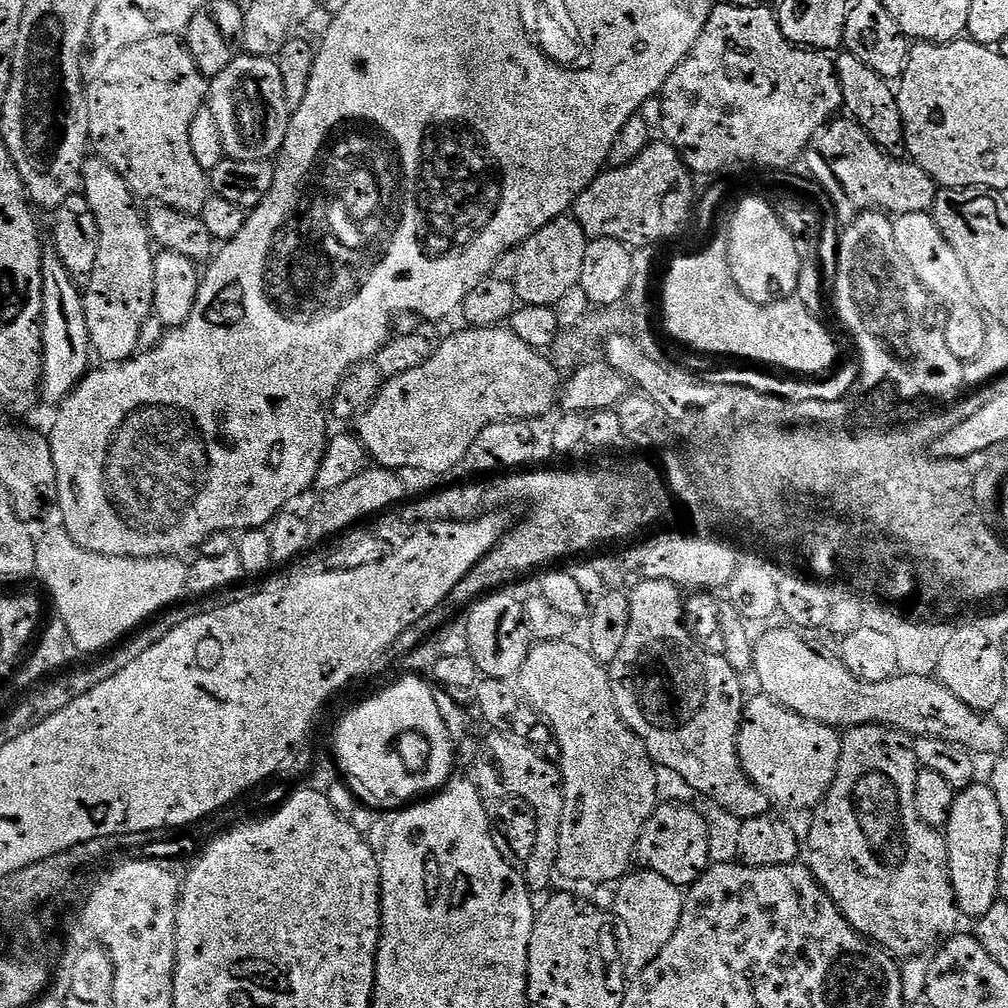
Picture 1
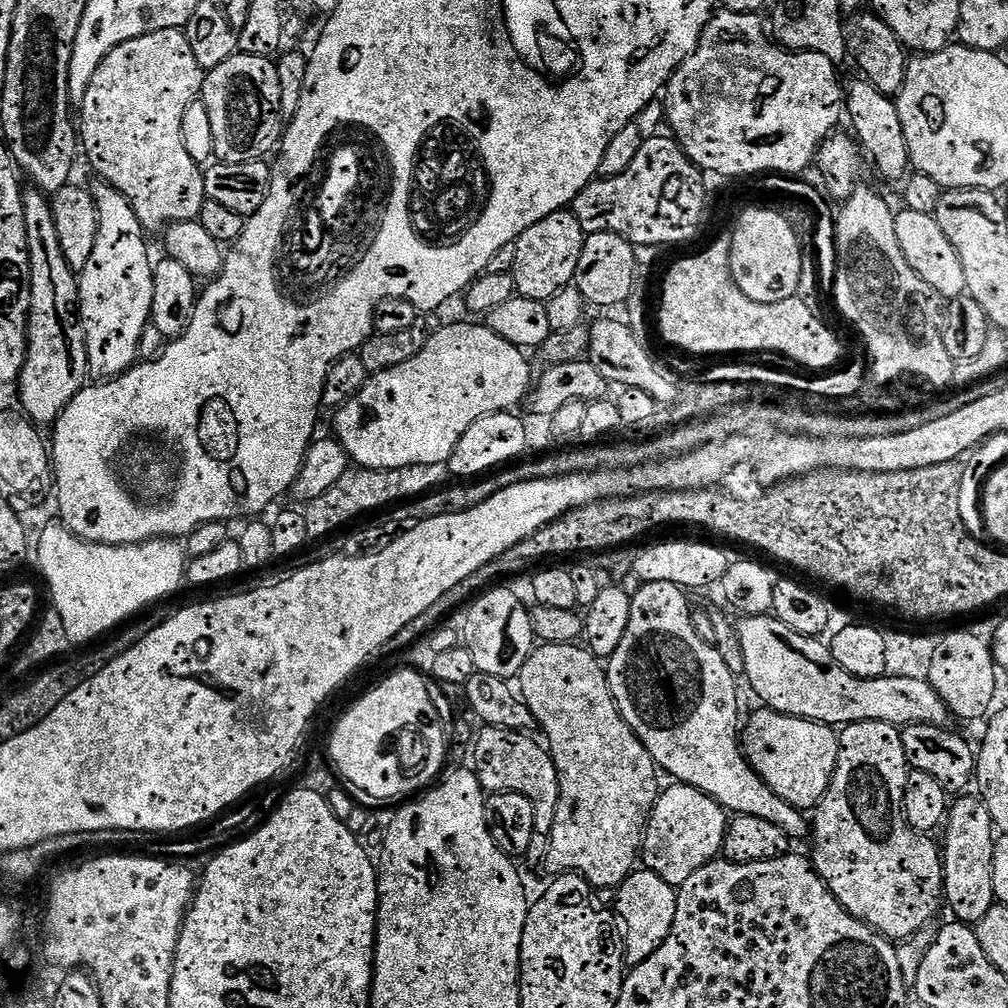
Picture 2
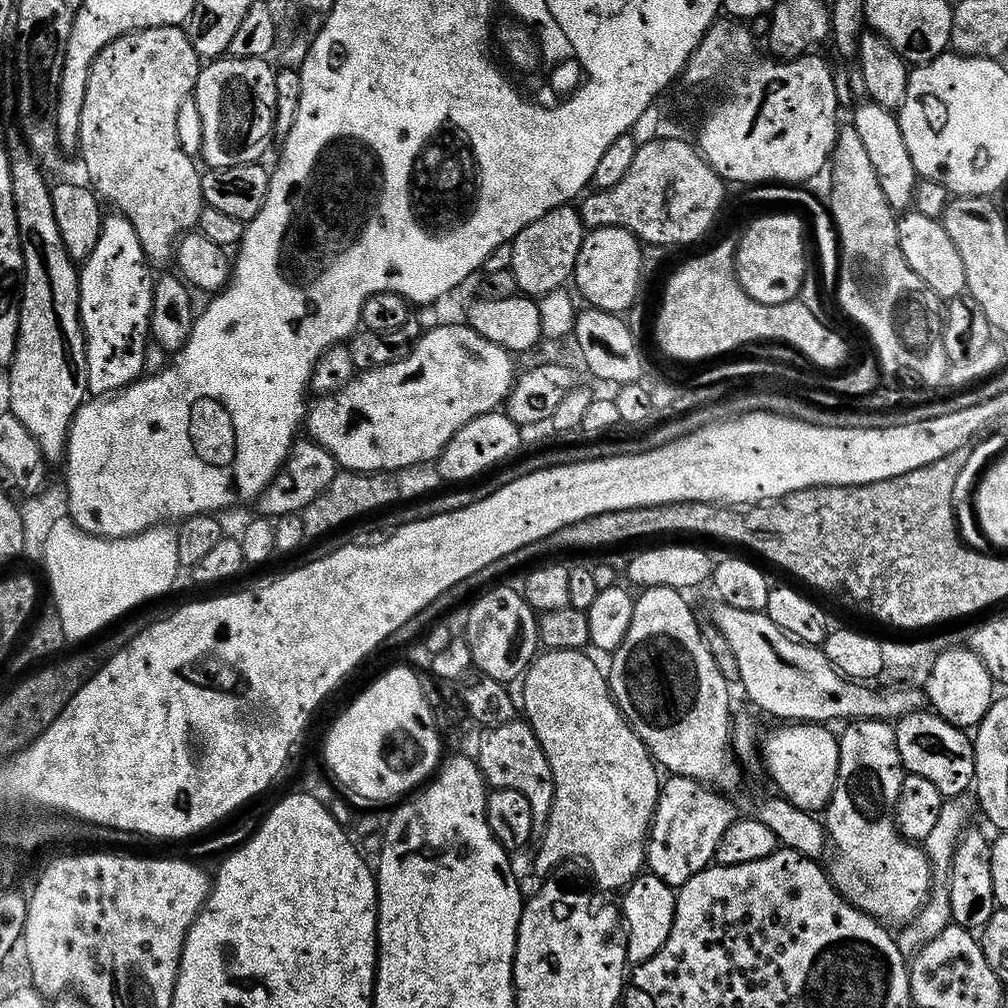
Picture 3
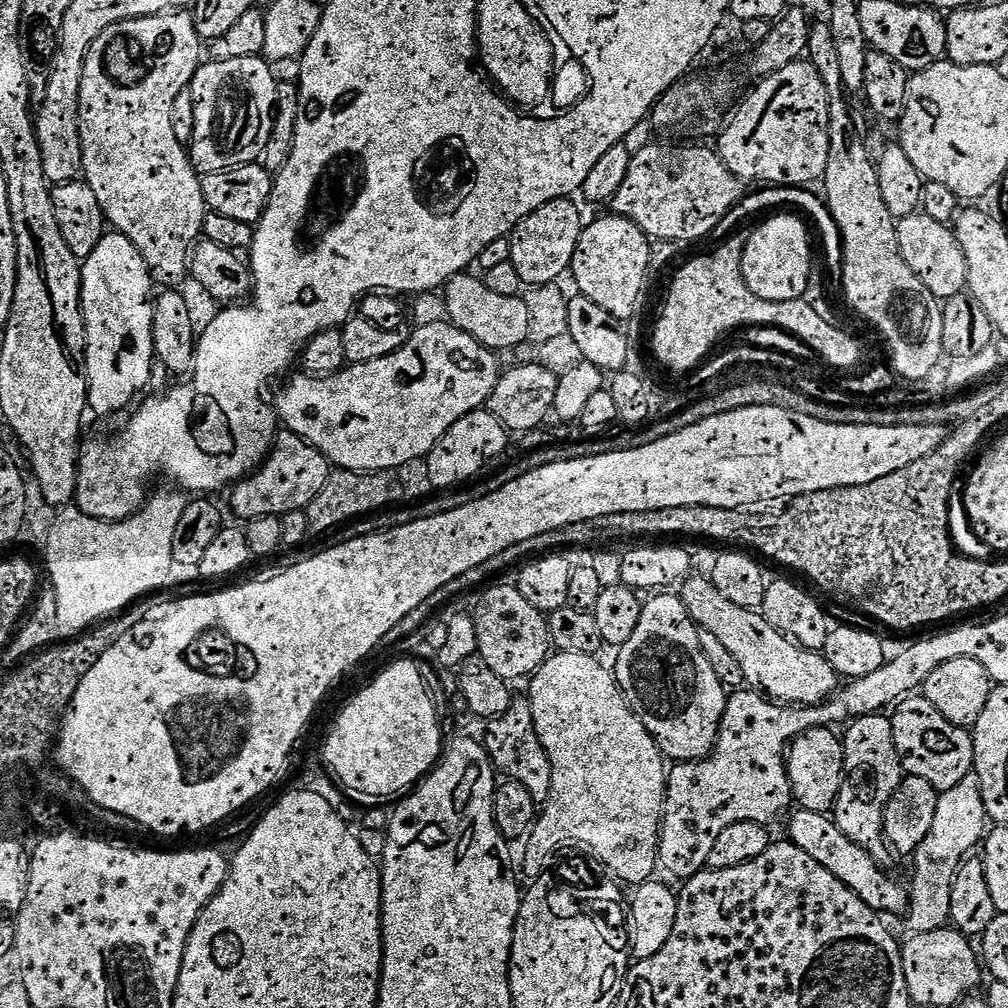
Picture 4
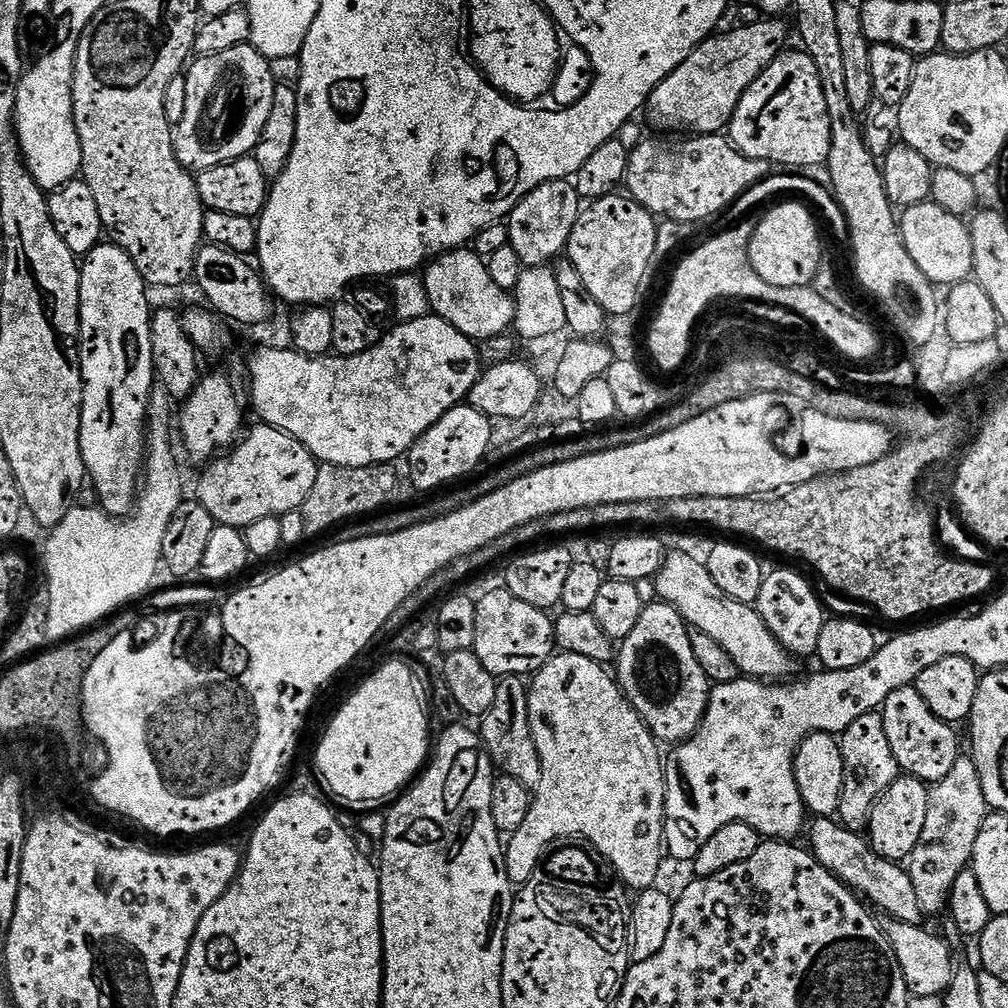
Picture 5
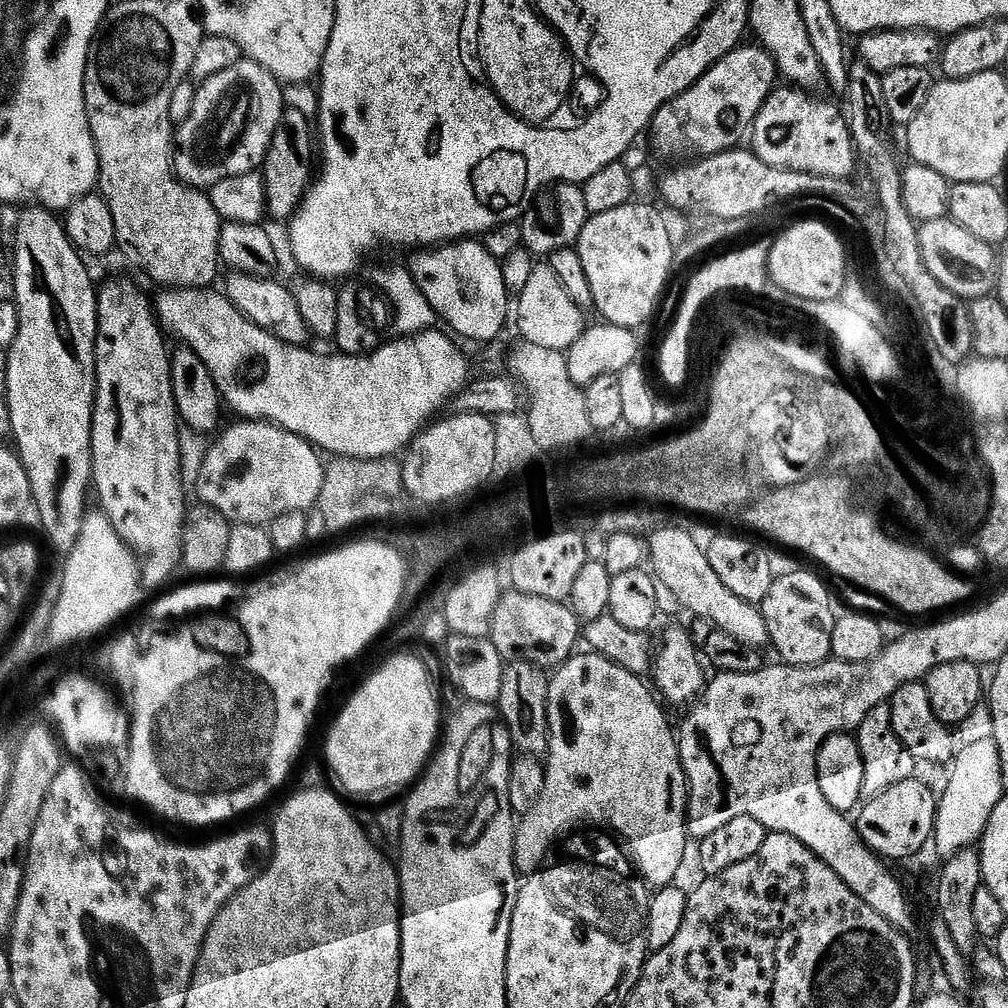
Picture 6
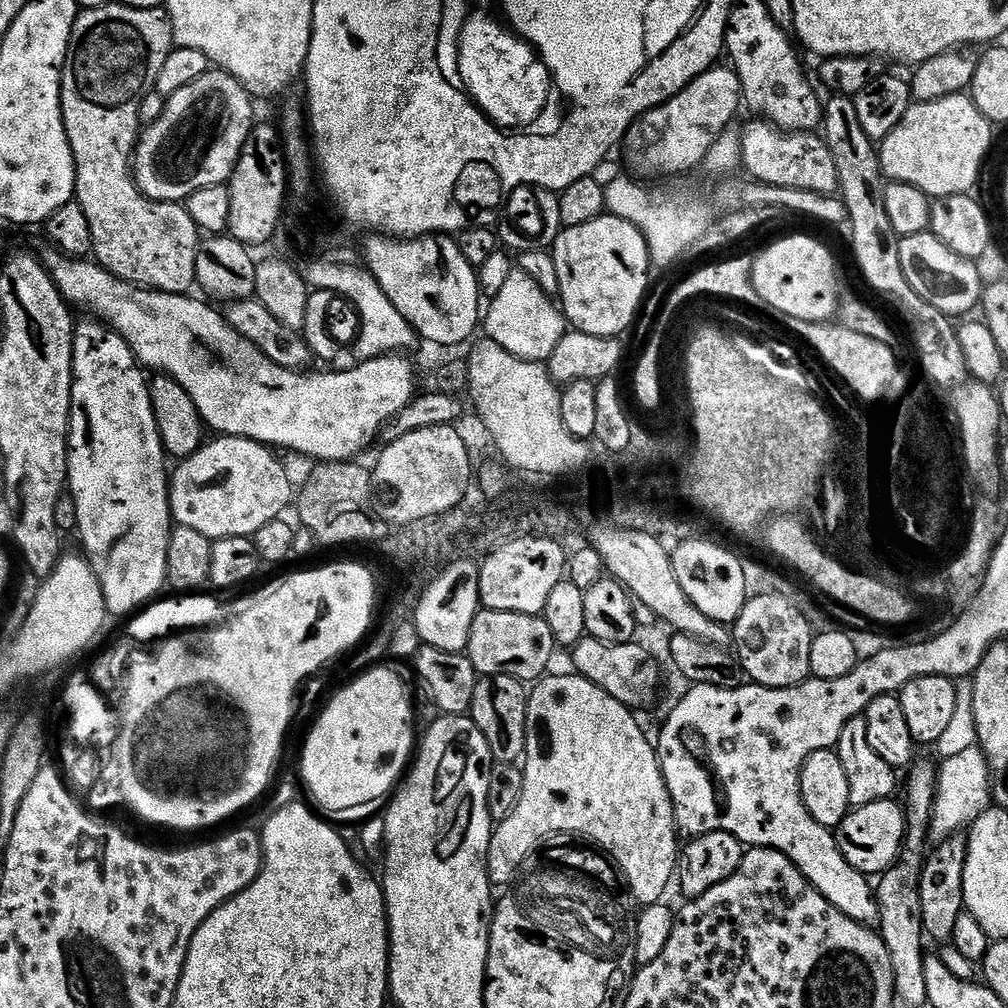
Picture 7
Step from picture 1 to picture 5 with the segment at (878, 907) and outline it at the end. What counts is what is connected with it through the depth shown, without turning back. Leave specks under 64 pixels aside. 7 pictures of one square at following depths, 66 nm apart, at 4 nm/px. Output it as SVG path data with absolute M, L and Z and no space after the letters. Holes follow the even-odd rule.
M879 711L858 718L839 737L844 759L844 792L840 796L839 823L845 828L860 830L867 825L873 808L884 791L898 775L894 750L890 750L890 738L886 738L884 718Z

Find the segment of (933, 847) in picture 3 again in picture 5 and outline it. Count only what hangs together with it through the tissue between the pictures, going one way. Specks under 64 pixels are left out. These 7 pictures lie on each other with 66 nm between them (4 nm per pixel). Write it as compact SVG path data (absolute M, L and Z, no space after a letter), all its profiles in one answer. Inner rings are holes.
M961 758L954 770L939 784L931 789L926 814L926 826L922 830L922 838L918 838L918 846L908 855L908 880L912 883L912 896L916 904L928 916L936 916L949 907L949 897L958 874L969 867L974 850L974 842L978 842L978 834L984 825L984 819L990 814L990 802L982 792L978 770L971 758Z

